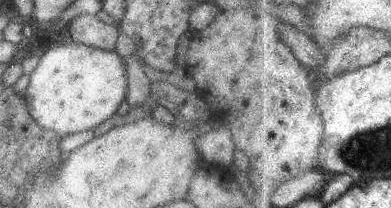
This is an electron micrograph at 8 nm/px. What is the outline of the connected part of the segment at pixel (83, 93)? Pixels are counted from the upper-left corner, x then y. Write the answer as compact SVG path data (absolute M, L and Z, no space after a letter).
M66 41L46 49L31 71L23 99L29 115L39 127L59 136L93 130L109 117L127 95L127 77L123 59L115 51Z

